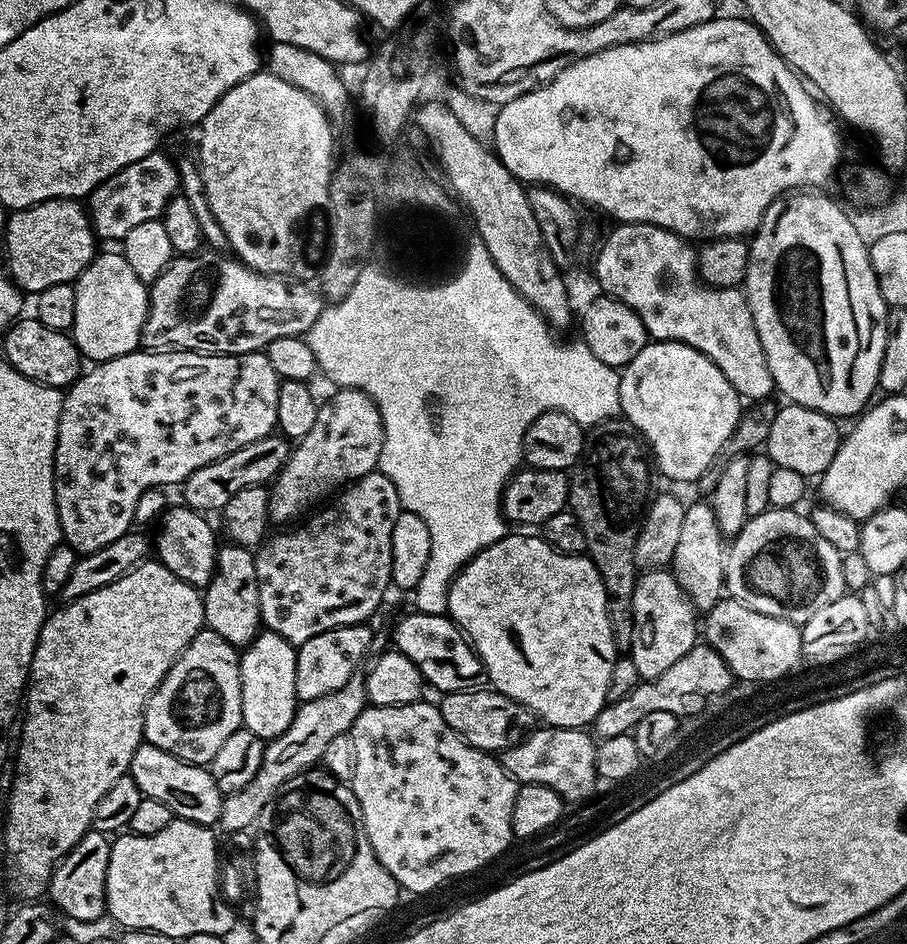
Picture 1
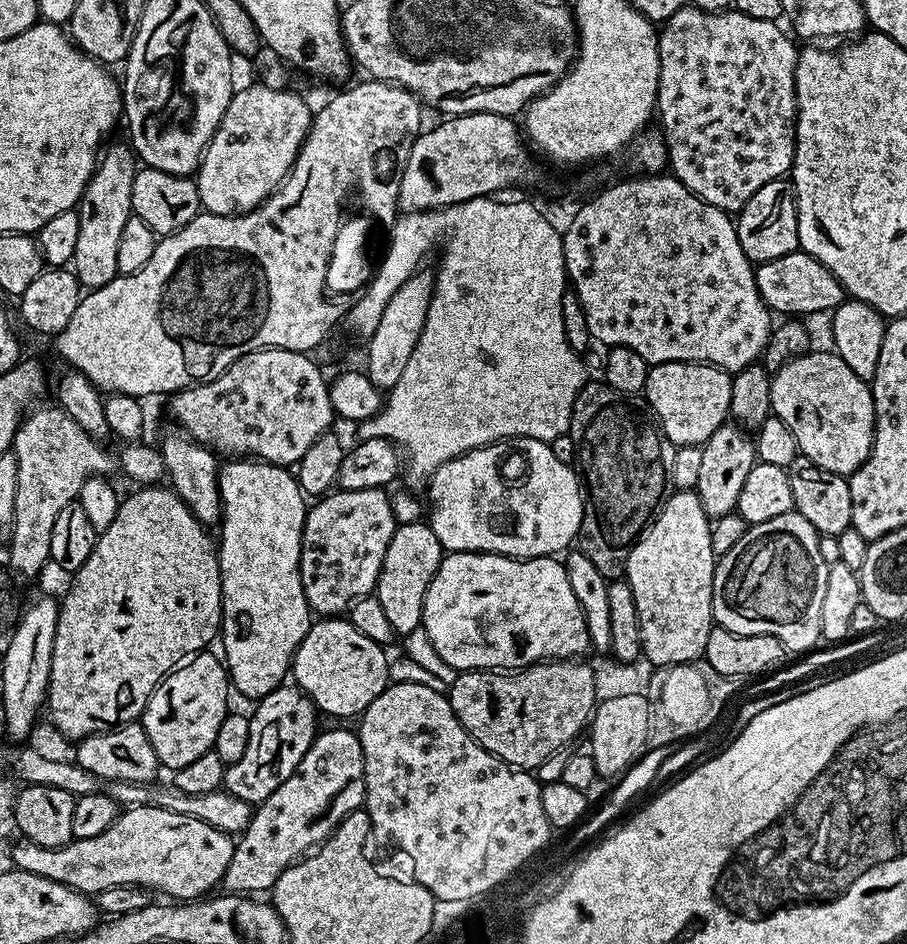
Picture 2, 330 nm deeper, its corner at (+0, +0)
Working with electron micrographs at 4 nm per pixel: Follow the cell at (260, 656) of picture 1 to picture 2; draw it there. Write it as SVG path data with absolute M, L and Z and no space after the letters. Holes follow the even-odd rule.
M232 458L229 464L219 469L220 477L220 501L222 502L222 519L218 525L218 555L220 557L220 632L222 640L224 636L224 652L222 659L228 670L228 679L231 687L236 688L251 702L259 702L270 690L280 687L289 679L292 660L296 657L298 646L302 638L311 630L314 623L314 613L308 607L306 594L302 590L302 578L300 577L300 551L302 550L302 530L304 529L304 514L306 511L306 497L300 491L300 481L287 467L278 464L266 464L255 458Z

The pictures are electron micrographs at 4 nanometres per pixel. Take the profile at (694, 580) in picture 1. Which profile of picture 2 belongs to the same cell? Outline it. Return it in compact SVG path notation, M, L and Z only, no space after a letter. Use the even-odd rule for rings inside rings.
M725 422L718 426L718 430L714 430L714 434L710 434L710 438L702 446L702 466L694 489L696 497L702 502L702 510L709 518L736 511L742 482L746 482L750 470L757 462L756 441L741 425Z

